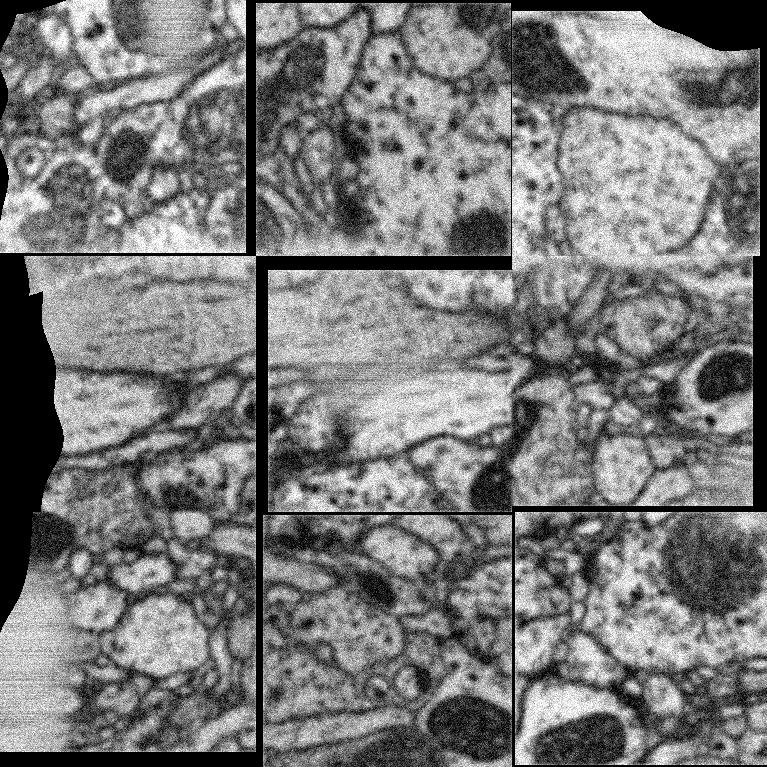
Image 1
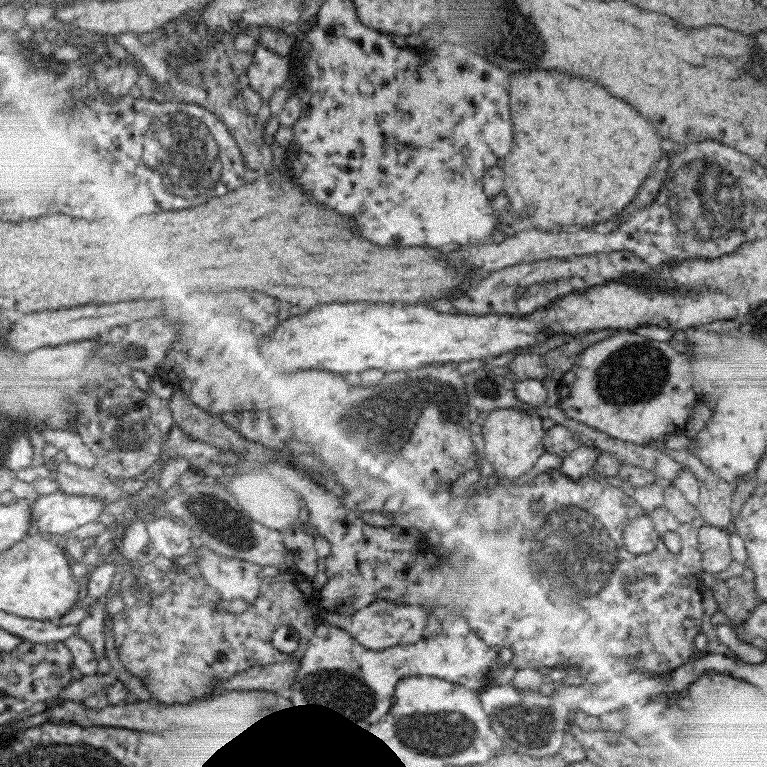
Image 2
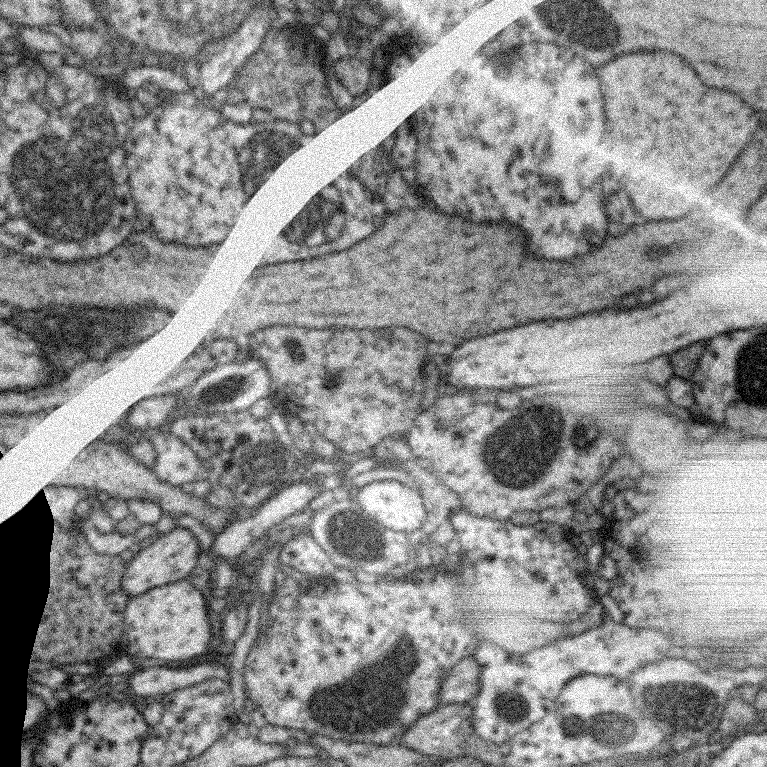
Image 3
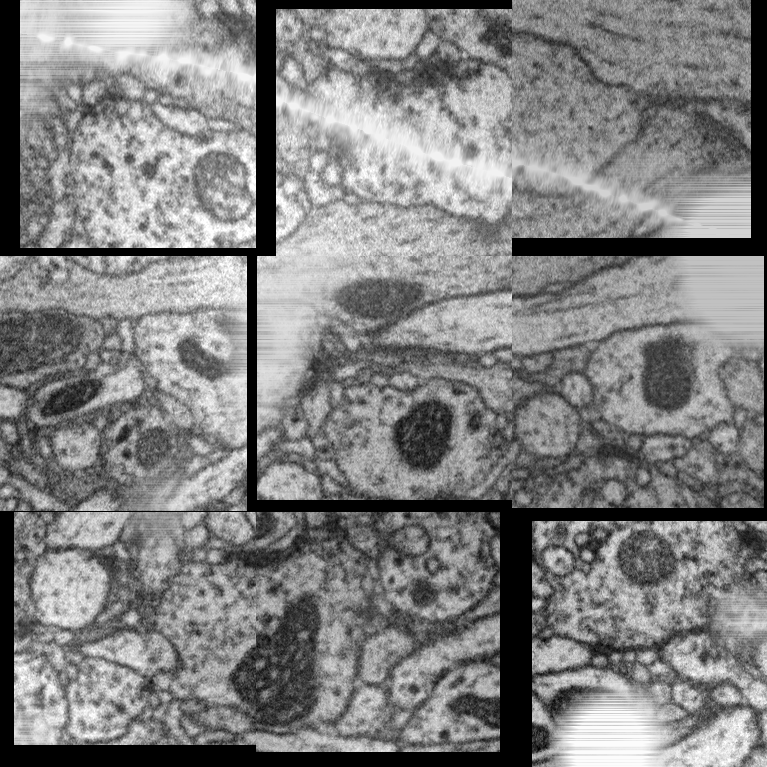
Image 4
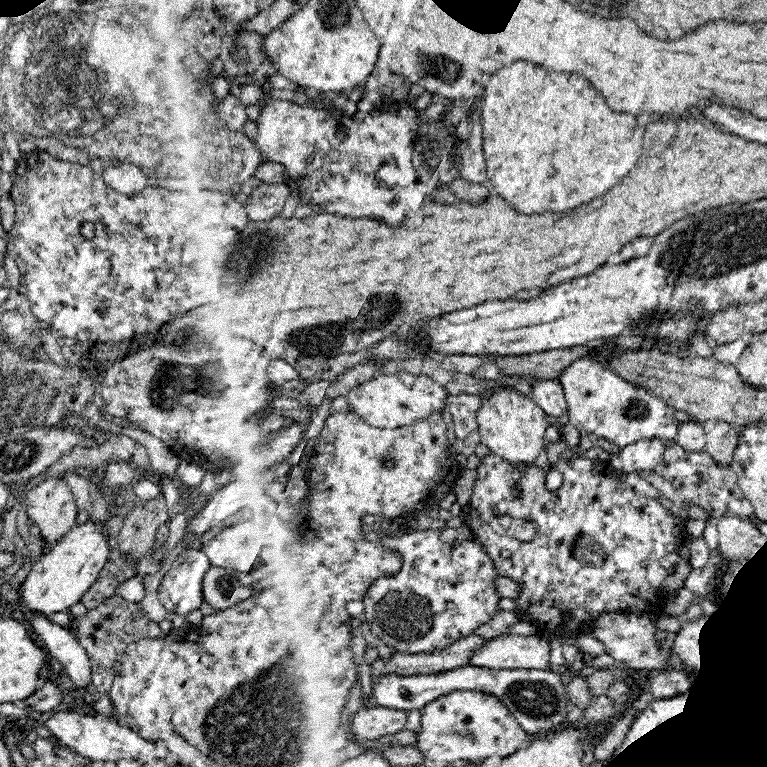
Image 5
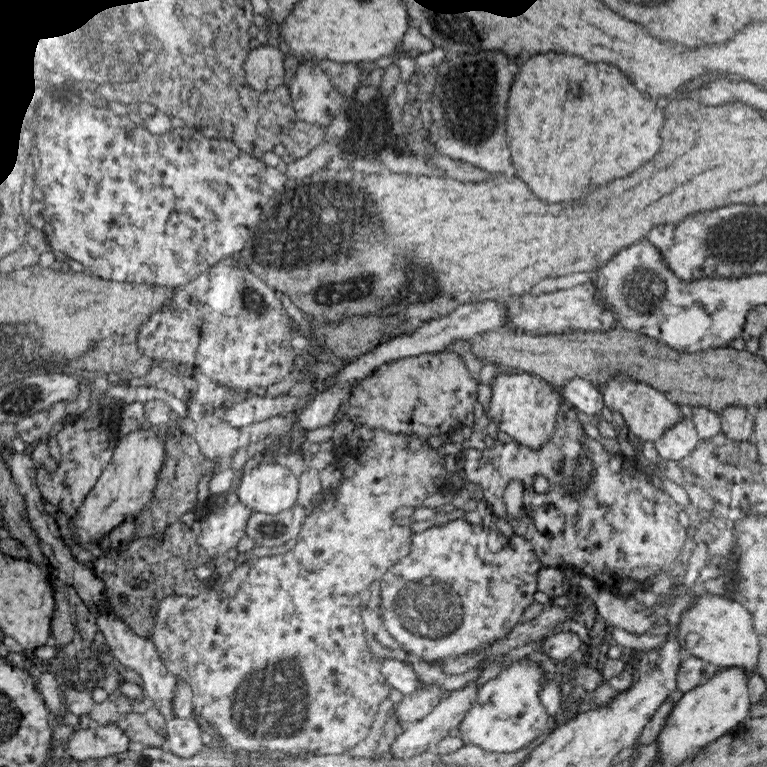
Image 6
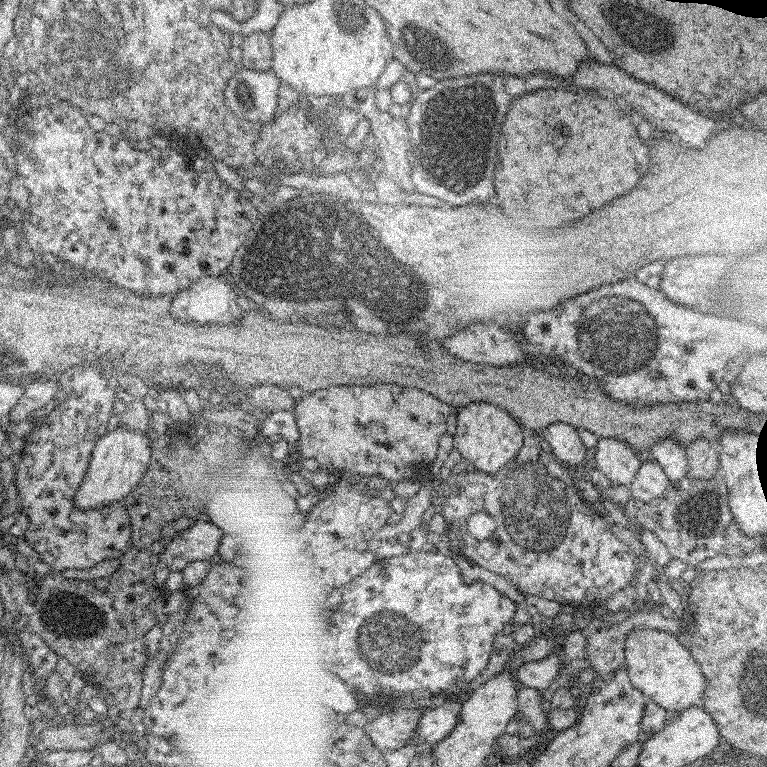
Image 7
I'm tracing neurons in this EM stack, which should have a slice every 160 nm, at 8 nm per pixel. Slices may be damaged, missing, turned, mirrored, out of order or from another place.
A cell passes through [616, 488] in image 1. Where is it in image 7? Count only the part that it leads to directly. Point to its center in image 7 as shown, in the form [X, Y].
[490, 438]

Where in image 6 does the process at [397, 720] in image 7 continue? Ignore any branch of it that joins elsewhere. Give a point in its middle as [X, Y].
[411, 709]

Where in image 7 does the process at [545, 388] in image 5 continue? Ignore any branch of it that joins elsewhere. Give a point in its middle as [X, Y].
[566, 446]

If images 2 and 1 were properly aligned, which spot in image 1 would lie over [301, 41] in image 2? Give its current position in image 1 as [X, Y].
[351, 98]

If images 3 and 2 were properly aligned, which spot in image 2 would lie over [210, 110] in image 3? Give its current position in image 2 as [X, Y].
[123, 87]

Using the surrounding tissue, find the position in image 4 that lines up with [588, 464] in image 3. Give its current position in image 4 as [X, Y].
[490, 450]

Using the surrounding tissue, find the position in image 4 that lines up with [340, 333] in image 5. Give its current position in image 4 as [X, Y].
[386, 290]

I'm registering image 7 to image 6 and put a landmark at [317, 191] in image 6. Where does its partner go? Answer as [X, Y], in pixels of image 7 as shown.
[300, 216]

